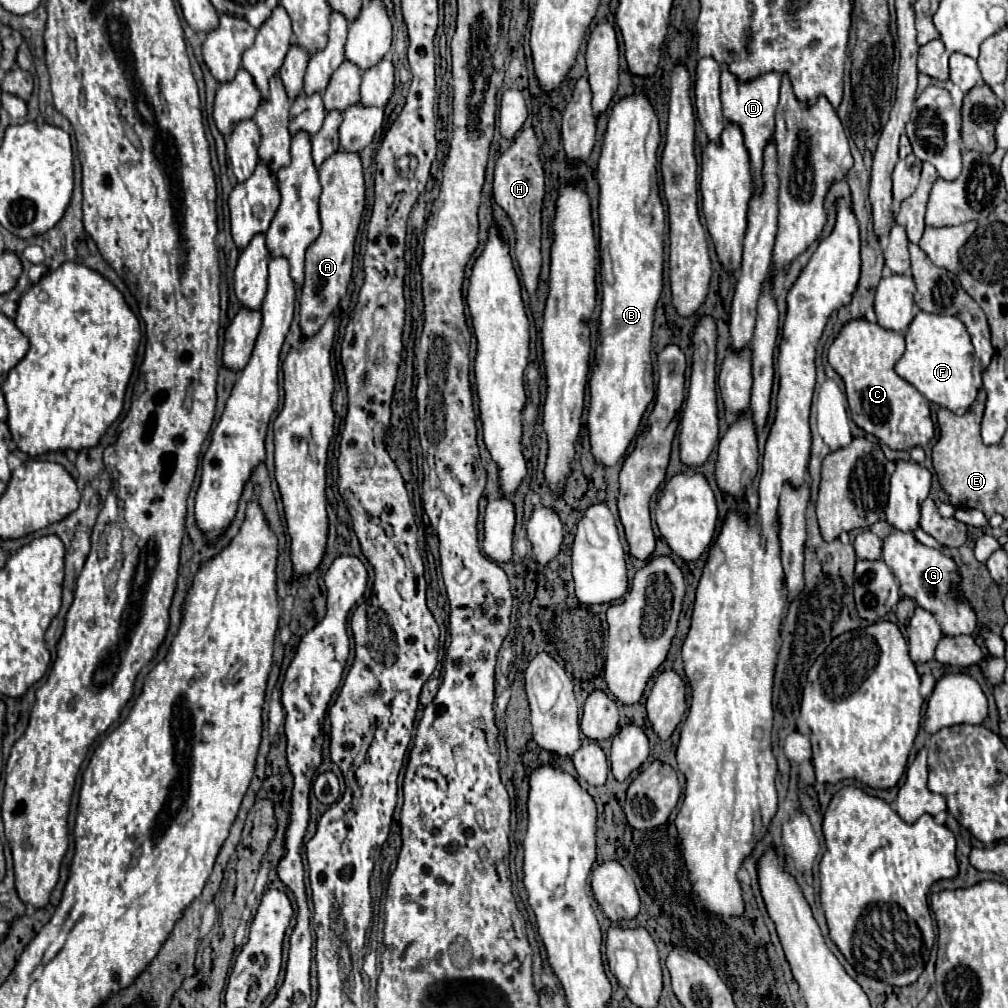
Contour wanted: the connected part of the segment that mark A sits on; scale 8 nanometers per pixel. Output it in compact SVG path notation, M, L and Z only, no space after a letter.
M337 151L319 167L319 179L323 187L319 199L319 215L323 229L317 241L307 249L307 259L305 259L305 285L299 305L299 327L303 337L317 335L321 325L329 319L329 315L337 309L341 297L347 293L347 285L351 279L355 237L365 209L363 169L357 153Z

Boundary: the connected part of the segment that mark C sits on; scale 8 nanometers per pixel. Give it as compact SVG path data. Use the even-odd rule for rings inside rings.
M865 319L849 321L829 347L829 365L845 383L851 419L865 433L877 437L895 451L925 447L935 435L929 401L913 385L903 381L893 369L903 353L903 333L887 331Z

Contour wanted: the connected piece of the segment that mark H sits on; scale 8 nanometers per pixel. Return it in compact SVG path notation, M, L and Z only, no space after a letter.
M531 127L523 129L513 145L497 159L495 179L493 179L493 197L507 211L509 219L515 225L517 245L515 257L523 275L523 283L529 295L535 293L539 271L541 271L541 203L543 203L543 165L539 159L539 143Z

